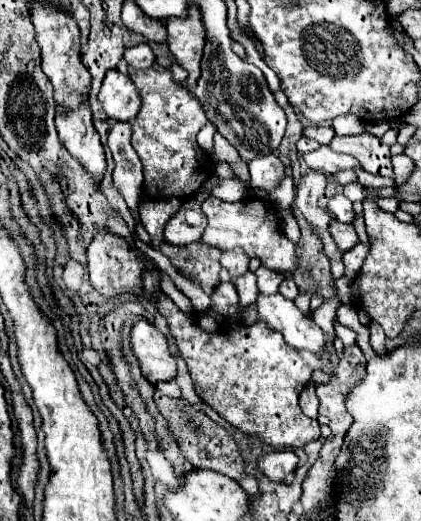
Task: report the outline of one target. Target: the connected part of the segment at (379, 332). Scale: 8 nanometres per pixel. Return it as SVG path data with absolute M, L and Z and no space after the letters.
M370 321L368 326L370 329L370 344L373 350L379 355L385 355L387 352L385 347L385 332L382 327L374 321Z

